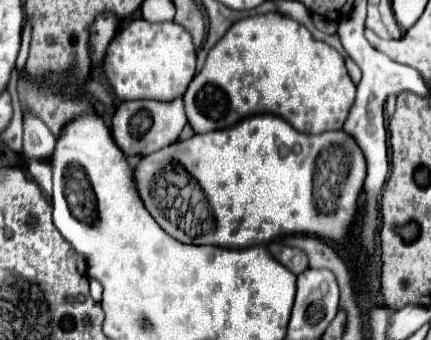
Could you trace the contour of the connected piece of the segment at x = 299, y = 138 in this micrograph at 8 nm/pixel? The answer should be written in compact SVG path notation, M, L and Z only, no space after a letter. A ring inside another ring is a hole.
M260 113L260 115L252 115L252 117L246 117L242 119L240 123L228 127L228 129L220 129L220 131L210 131L210 133L204 133L204 135L192 135L190 139L186 141L176 141L152 155L146 155L140 159L140 163L134 167L134 185L138 189L138 195L144 203L148 203L148 213L150 215L156 215L156 199L150 197L150 187L152 187L152 175L156 175L156 171L160 171L160 167L164 167L164 163L168 161L180 161L184 163L184 169L192 175L193 179L199 183L202 187L203 194L209 203L210 210L216 215L216 227L212 227L212 233L204 237L202 243L208 243L208 245L218 245L218 247L252 247L252 245L262 245L262 243L268 243L272 241L274 237L278 235L294 235L294 233L314 233L318 237L324 237L324 239L334 239L334 241L346 241L346 233L348 233L348 227L356 215L356 207L358 207L358 197L360 197L360 191L362 191L362 185L364 185L364 177L366 177L366 161L364 161L364 155L360 151L360 147L354 143L352 137L348 137L344 131L328 131L328 133L322 133L322 135L304 135L304 133L298 133L296 129L290 127L290 123L286 123L282 117L278 115L270 115L270 113ZM272 127L278 127L278 129L284 129L284 135L280 131L276 131L278 135L272 135Z

